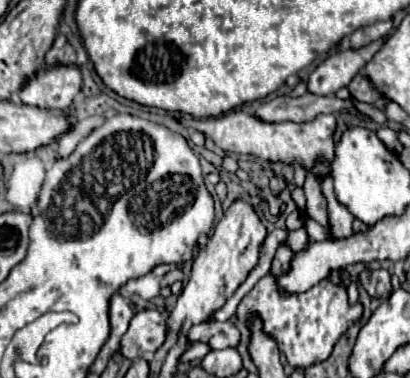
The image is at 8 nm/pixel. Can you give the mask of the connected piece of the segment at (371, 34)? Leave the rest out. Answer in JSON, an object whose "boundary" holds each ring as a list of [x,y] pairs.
{"boundary":[[[376,22],[376,24],[370,24],[370,26],[364,26],[360,30],[356,30],[352,36],[350,36],[350,48],[362,48],[374,40],[380,40],[384,38],[388,32],[392,30],[392,22]]]}

